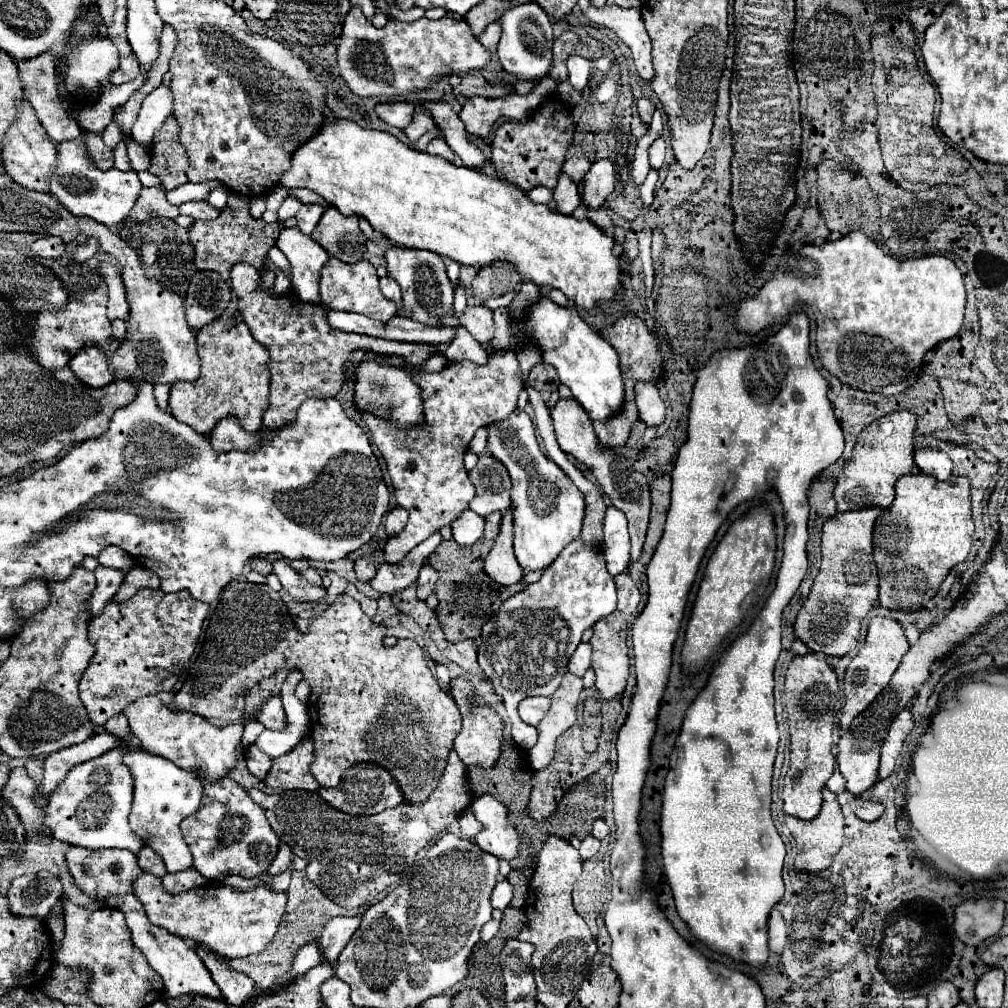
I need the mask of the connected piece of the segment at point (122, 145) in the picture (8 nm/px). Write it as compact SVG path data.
M130 137L122 139L122 141L118 143L118 147L114 149L114 167L120 169L120 171L130 171L130 169L132 169L130 163L128 163L128 155L126 155L126 143L128 143L128 141L130 141Z

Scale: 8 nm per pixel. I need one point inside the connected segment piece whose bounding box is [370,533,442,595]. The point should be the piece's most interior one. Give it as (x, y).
(390, 579)

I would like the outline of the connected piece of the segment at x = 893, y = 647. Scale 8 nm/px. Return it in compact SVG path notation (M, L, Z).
M874 617L870 621L866 643L860 649L860 653L850 661L846 675L844 675L846 703L844 703L844 713L840 717L840 725L850 725L852 719L876 699L876 695L888 685L890 677L898 669L898 665L900 665L900 661L908 649L910 649L910 645L908 645L904 629L898 621L888 619L888 617Z

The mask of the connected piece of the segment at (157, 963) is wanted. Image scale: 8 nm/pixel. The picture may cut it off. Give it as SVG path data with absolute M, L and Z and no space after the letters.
M126 893L124 897L108 897L108 901L102 901L102 907L118 909L118 911L124 913L126 925L128 925L128 929L132 933L134 945L146 955L150 967L162 977L162 981L164 981L164 995L166 997L180 997L180 995L186 995L186 993L200 993L200 995L224 1001L218 985L210 977L210 971L206 969L204 961L198 957L196 947L192 943L188 943L188 941L168 933L166 929L152 925L146 919L144 907L140 905L140 901L132 893Z

